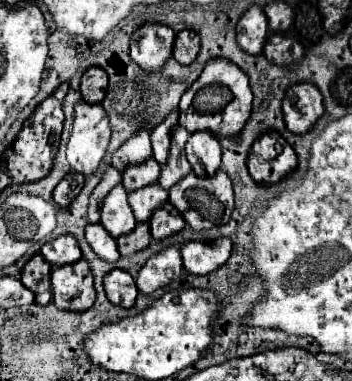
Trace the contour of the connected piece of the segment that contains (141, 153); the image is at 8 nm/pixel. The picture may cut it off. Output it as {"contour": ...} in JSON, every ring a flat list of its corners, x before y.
{"contour":[[142,130,140,134,132,136,128,142,124,142,118,152,112,156,112,166,116,170,126,170,126,166,136,166,146,162,146,158,152,156,152,144,150,144,150,134]]}

